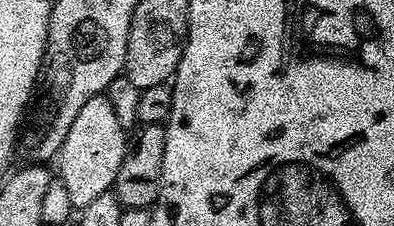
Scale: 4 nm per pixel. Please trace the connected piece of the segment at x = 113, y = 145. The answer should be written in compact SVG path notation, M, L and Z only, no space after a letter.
M108 94L91 97L91 101L79 109L75 121L71 121L71 129L67 129L67 137L55 156L56 174L67 189L75 209L91 205L95 197L111 190L119 165L123 165L126 146L127 128L119 125L119 117L115 117L115 108Z

